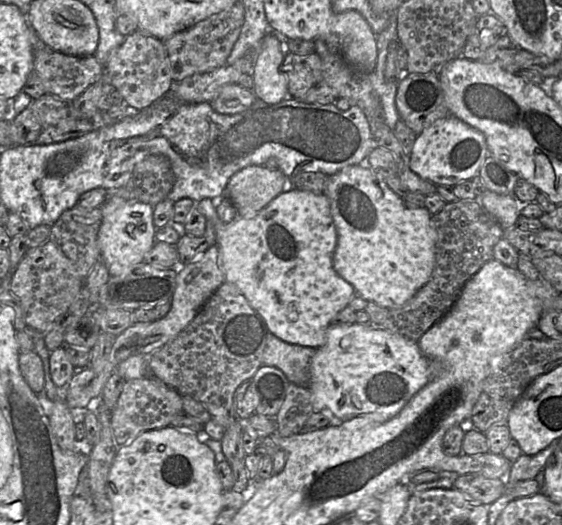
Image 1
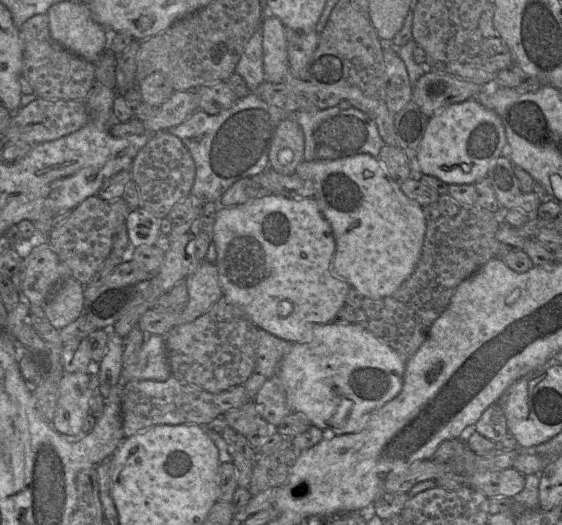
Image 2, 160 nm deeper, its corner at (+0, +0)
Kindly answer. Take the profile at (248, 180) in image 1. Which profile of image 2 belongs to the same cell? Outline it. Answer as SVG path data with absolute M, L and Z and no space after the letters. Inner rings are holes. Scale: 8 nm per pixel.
M357 154L337 160L303 160L298 164L295 174L311 179L314 183L315 199L335 240L332 259L335 273L364 298L384 299L392 295L411 275L419 260L427 225L423 208L409 199L379 159L369 154Z

